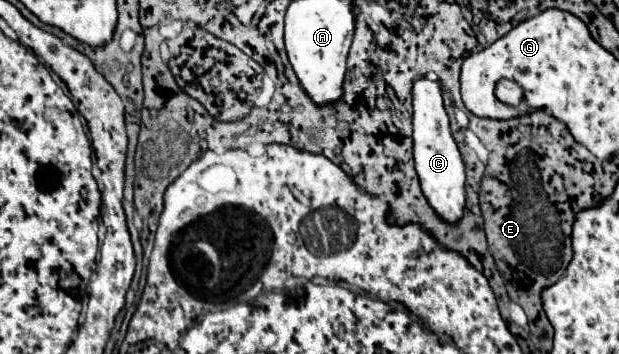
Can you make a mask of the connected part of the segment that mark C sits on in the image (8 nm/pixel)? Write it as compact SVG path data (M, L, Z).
M419 78L413 84L413 150L415 170L429 206L447 224L457 224L465 208L465 162L449 128L441 86L429 78Z

